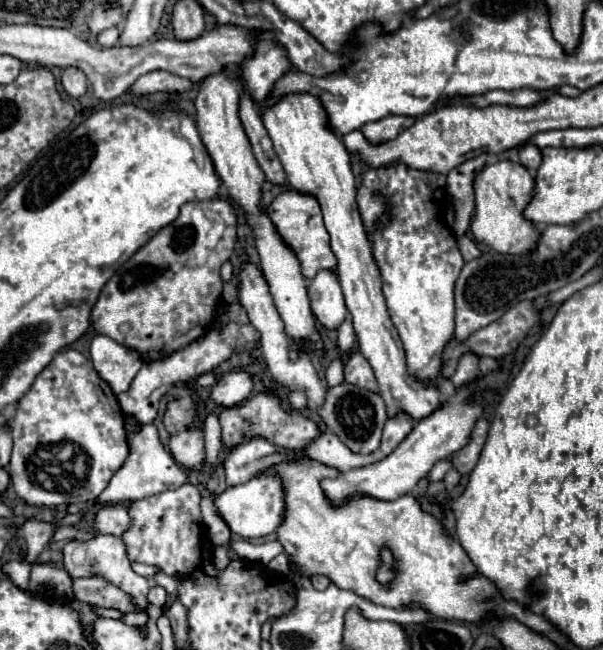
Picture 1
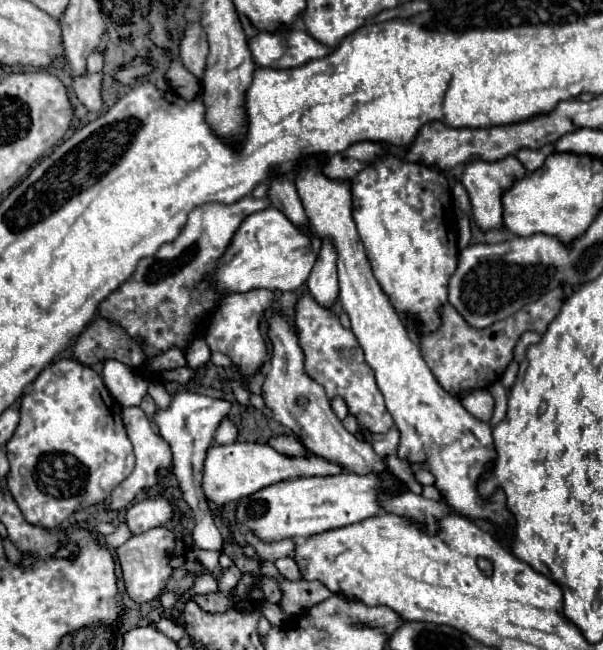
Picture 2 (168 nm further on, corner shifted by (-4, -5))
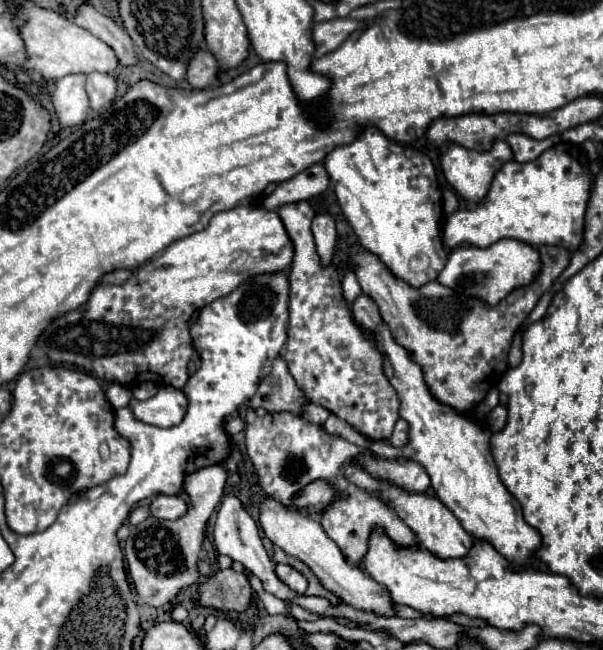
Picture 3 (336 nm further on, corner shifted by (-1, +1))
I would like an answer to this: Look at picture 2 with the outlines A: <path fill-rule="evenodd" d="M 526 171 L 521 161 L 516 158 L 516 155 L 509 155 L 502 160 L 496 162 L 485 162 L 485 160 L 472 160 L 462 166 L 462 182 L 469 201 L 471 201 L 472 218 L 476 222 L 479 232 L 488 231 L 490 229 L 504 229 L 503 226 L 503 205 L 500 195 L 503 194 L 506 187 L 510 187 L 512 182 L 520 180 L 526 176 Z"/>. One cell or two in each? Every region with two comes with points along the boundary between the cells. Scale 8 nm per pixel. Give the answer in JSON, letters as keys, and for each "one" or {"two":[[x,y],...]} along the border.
{"A":"one"}

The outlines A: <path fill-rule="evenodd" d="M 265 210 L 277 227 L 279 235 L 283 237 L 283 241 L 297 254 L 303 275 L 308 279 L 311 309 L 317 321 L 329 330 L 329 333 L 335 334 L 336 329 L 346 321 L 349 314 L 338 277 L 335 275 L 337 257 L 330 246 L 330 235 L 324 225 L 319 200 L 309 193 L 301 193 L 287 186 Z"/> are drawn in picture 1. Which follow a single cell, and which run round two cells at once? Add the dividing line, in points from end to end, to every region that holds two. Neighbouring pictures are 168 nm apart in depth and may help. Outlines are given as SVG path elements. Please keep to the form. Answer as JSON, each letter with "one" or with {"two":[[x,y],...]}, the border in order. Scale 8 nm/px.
{"A":{"two":[[334,272],[323,269],[308,280]]}}

